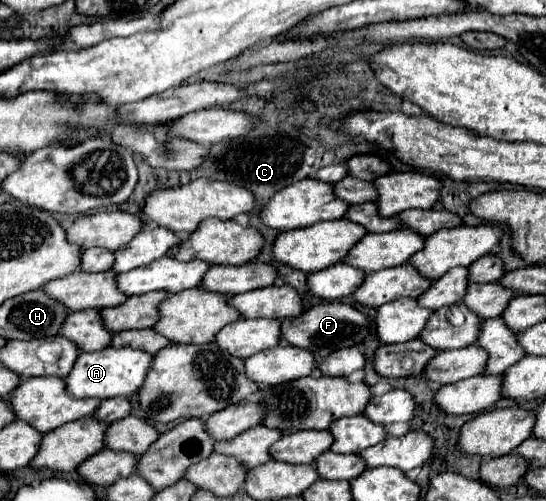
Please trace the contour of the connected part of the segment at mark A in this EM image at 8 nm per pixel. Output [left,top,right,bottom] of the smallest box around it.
[66,349,152,399]

